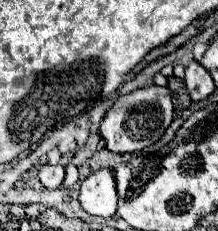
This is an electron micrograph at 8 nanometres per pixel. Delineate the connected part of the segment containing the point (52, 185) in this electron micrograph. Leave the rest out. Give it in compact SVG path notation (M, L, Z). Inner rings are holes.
M42 165L38 177L46 189L58 189L64 181L64 173L62 165Z

